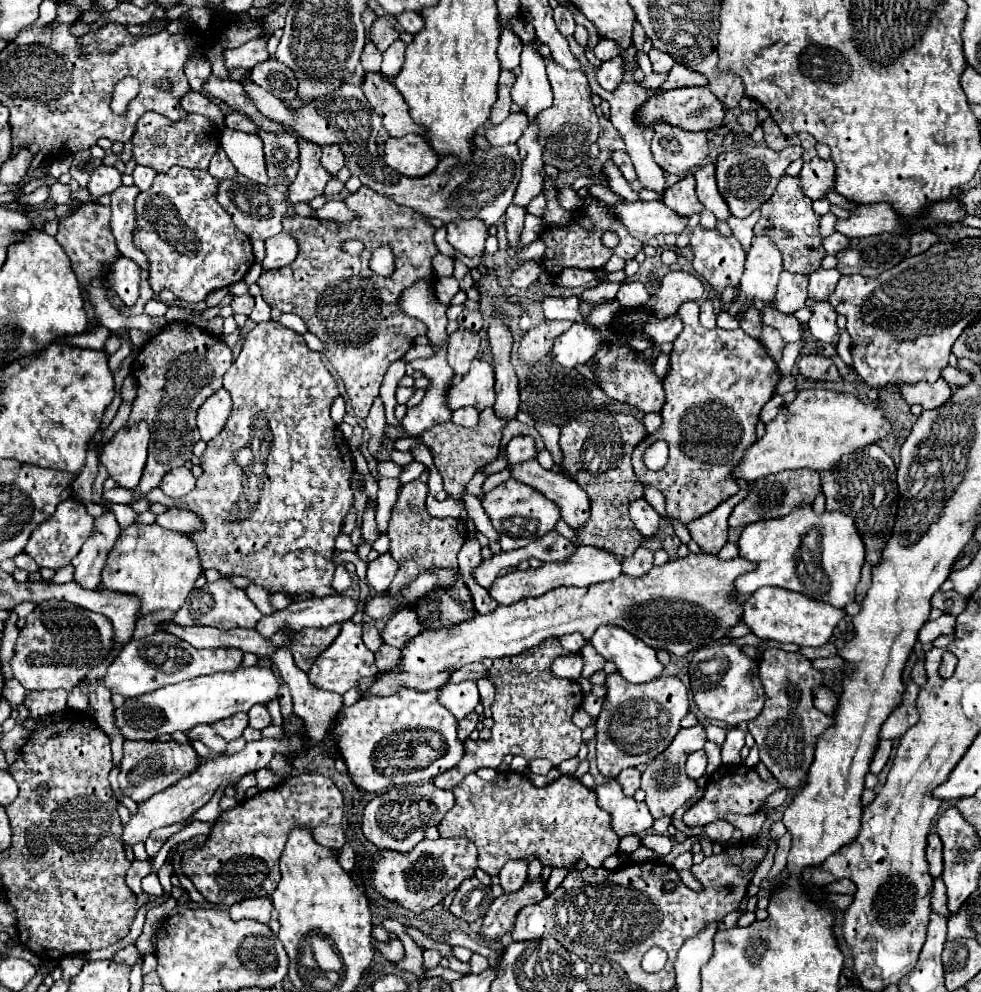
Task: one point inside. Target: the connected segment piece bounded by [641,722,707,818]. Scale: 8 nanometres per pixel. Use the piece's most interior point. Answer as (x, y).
(667, 786)

